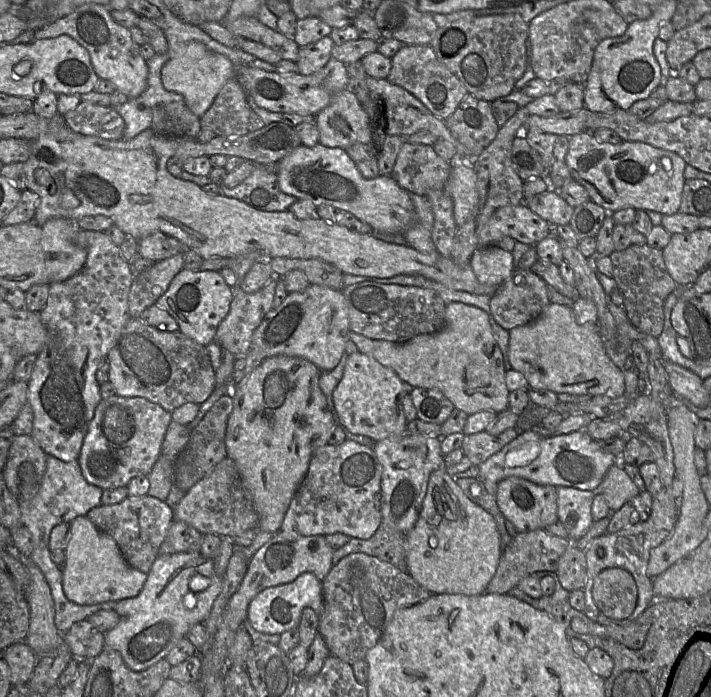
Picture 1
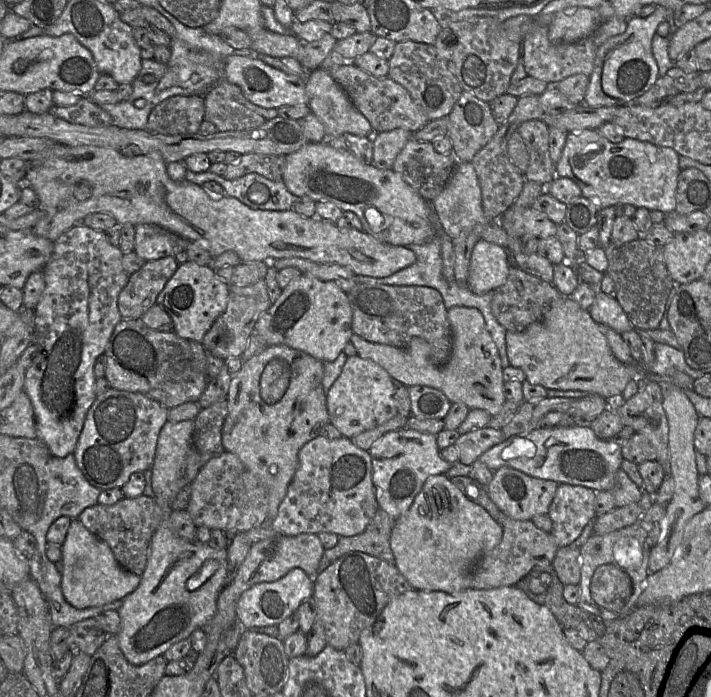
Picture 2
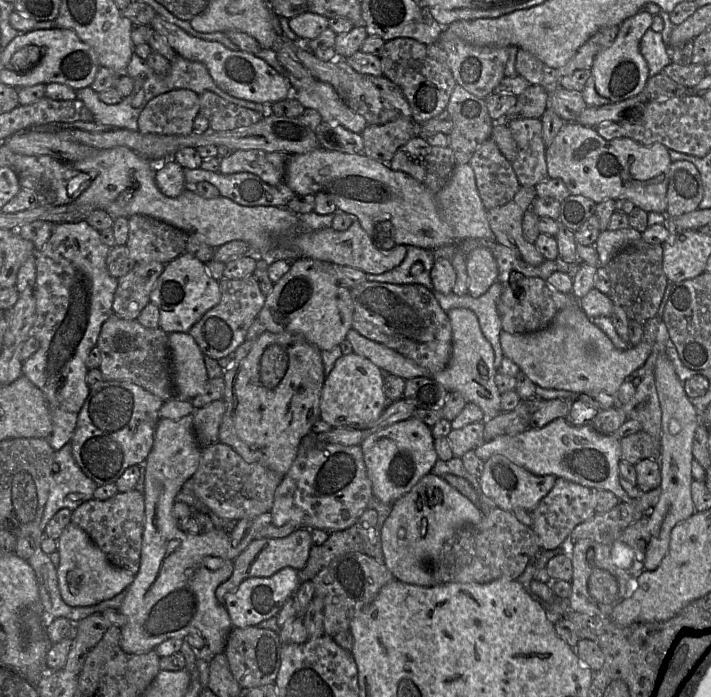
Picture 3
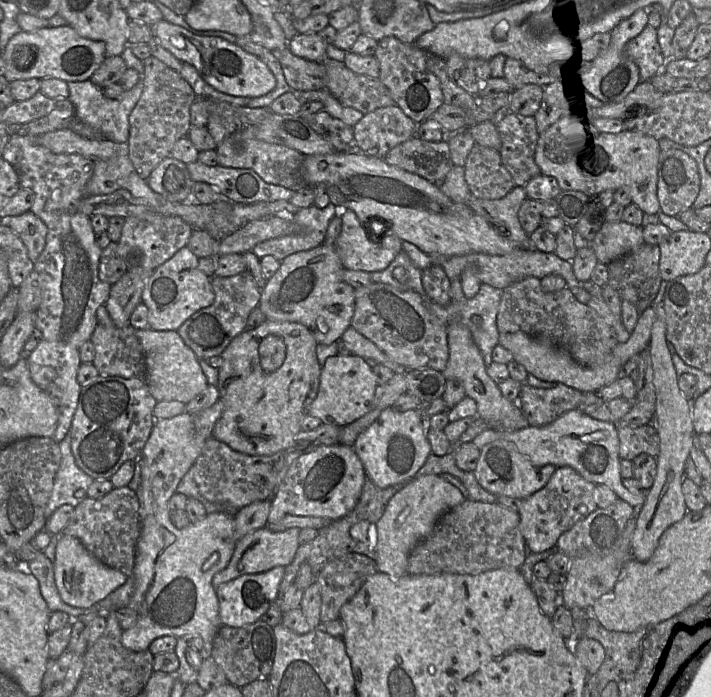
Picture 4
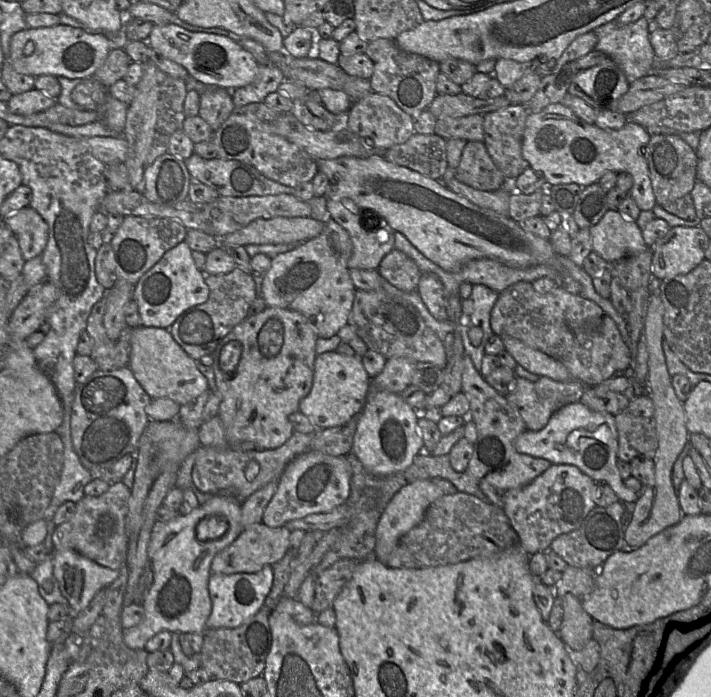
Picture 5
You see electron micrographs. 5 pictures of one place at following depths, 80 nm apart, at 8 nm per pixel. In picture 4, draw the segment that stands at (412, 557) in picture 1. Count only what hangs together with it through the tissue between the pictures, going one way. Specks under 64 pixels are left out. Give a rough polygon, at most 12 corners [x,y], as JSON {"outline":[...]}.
{"outline":[[439,475],[416,476],[376,524],[378,570],[406,575],[414,546],[465,501]]}

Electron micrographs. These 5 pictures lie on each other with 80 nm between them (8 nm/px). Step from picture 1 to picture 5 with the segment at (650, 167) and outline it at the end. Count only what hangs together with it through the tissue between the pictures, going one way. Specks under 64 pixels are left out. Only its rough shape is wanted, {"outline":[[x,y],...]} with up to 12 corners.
{"outline":[[562,103],[526,119],[522,156],[548,186],[632,176],[641,211],[657,204],[627,122],[601,129]]}

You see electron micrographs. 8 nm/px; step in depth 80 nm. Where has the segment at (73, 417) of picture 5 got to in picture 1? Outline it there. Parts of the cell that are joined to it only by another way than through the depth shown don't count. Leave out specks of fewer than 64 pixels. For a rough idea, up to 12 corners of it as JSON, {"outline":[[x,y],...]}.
{"outline":[[141,397],[97,405],[78,464],[103,490],[147,476],[171,413]]}

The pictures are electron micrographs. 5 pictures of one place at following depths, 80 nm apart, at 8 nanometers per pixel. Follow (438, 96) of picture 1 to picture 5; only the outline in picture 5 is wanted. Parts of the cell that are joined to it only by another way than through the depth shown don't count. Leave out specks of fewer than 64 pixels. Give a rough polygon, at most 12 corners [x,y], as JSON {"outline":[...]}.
{"outline":[[368,42],[372,91],[417,117],[438,95],[440,64]]}

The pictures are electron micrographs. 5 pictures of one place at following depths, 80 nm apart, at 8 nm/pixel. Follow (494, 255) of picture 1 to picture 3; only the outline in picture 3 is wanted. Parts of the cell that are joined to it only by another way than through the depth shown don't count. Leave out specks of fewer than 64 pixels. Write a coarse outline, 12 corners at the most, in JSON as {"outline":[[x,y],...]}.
{"outline":[[489,248],[467,255],[470,296],[484,294],[497,278],[497,263]]}

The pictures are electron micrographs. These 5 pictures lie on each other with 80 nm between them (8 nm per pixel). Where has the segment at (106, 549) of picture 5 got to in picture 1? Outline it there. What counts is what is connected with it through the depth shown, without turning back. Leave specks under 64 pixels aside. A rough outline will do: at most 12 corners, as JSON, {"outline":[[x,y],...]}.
{"outline":[[127,497],[86,517],[148,573],[173,510],[156,497]]}

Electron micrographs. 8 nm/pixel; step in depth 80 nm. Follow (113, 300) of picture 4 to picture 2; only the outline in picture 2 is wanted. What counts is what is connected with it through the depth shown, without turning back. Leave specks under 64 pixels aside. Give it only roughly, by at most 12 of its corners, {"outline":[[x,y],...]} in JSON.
{"outline":[[147,261],[118,297],[123,319],[140,319],[179,263]]}

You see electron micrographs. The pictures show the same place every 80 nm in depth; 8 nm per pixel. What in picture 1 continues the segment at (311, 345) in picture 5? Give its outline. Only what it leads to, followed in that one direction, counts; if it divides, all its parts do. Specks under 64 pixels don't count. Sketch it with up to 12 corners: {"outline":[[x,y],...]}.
{"outline":[[301,357],[264,358],[226,394],[225,436],[280,531],[336,426]]}

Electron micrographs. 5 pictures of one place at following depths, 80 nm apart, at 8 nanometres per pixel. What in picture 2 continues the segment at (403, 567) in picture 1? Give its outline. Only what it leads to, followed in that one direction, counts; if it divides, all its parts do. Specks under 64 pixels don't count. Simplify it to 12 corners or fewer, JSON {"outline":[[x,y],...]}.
{"outline":[[379,508],[362,533],[339,536],[318,572],[361,551],[394,564],[394,518]]}

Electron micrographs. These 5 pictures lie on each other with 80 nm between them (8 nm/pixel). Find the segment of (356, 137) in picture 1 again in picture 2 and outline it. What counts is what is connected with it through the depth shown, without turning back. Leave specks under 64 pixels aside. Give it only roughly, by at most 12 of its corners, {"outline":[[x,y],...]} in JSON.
{"outline":[[329,71],[307,73],[308,107],[328,138],[345,133],[373,137]]}

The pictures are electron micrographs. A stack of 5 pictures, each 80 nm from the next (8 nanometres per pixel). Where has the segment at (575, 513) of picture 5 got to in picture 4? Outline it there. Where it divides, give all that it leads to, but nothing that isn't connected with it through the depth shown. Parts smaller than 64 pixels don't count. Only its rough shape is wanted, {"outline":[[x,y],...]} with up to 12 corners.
{"outline":[[573,468],[520,500],[528,553],[595,511],[595,487]]}

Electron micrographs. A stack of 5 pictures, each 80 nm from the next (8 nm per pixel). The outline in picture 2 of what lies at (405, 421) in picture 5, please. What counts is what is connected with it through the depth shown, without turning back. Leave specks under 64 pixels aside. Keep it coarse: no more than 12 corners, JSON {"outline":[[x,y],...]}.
{"outline":[[386,432],[368,452],[377,503],[394,519],[452,465],[436,435]]}

